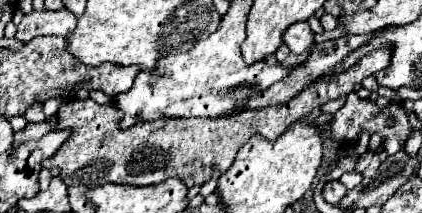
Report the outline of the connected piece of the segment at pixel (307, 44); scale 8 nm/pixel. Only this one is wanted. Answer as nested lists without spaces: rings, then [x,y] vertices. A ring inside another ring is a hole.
[[[303,20],[303,22],[291,24],[291,28],[287,28],[285,44],[289,46],[289,50],[293,54],[301,54],[301,52],[311,50],[311,46],[315,44],[315,34],[313,34],[309,22]]]

